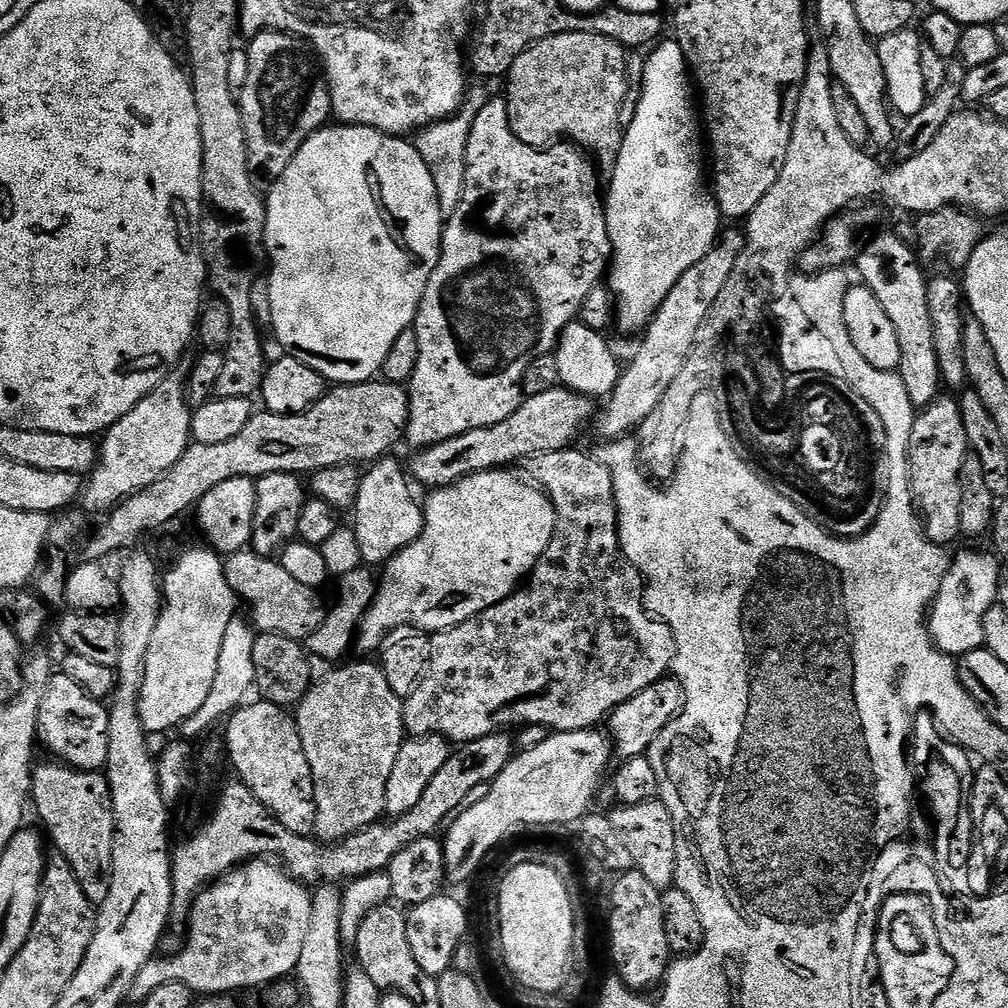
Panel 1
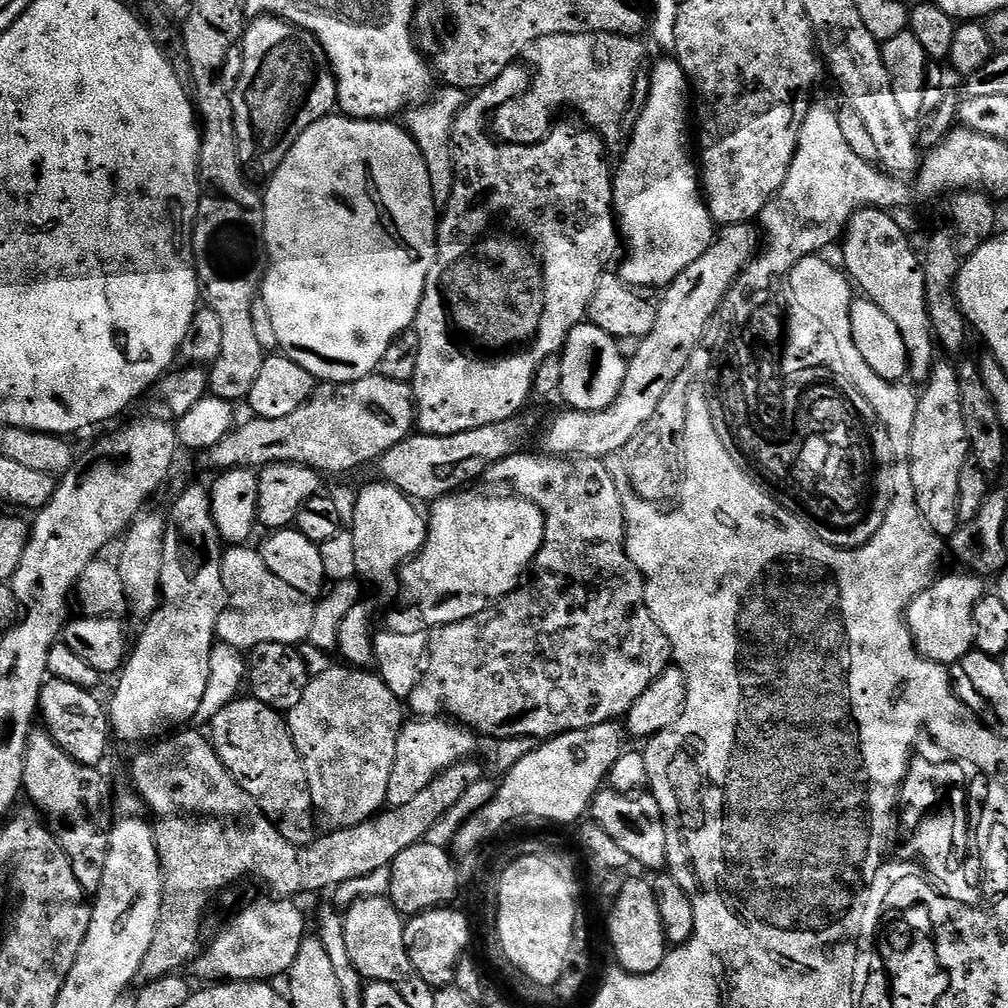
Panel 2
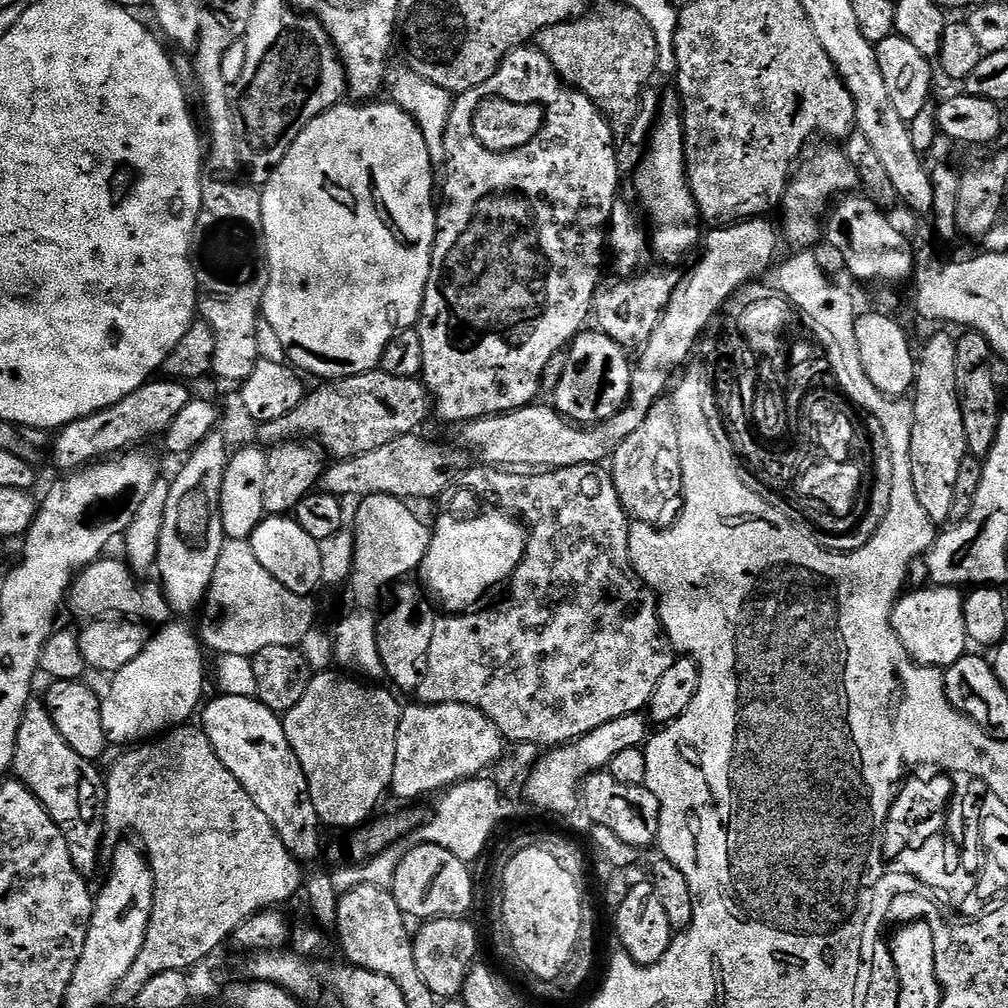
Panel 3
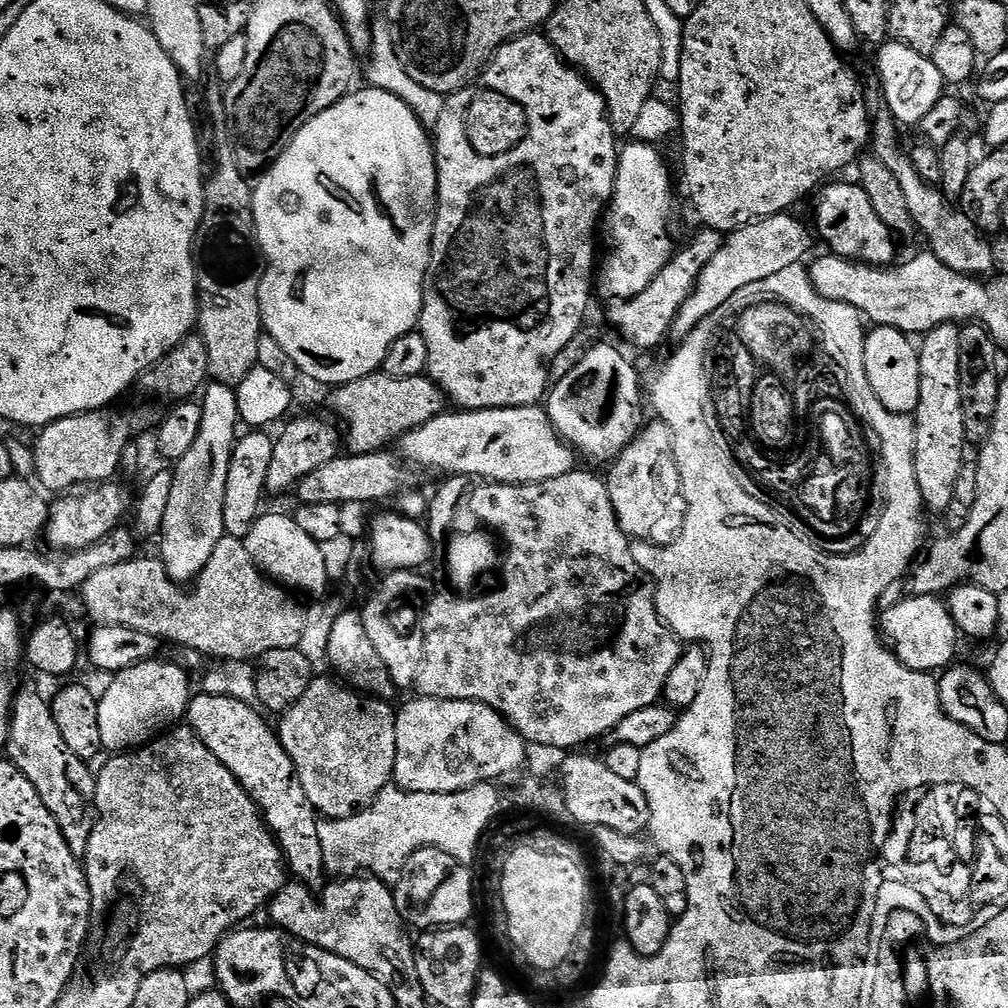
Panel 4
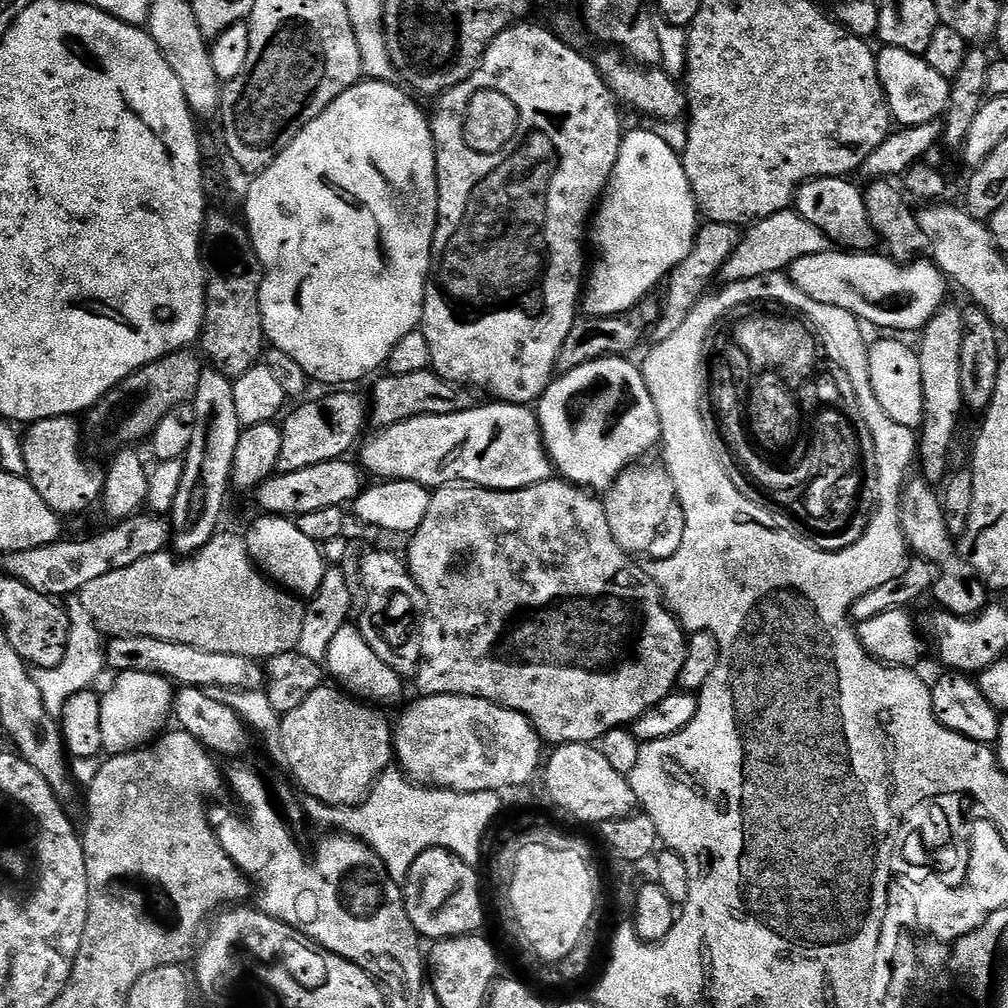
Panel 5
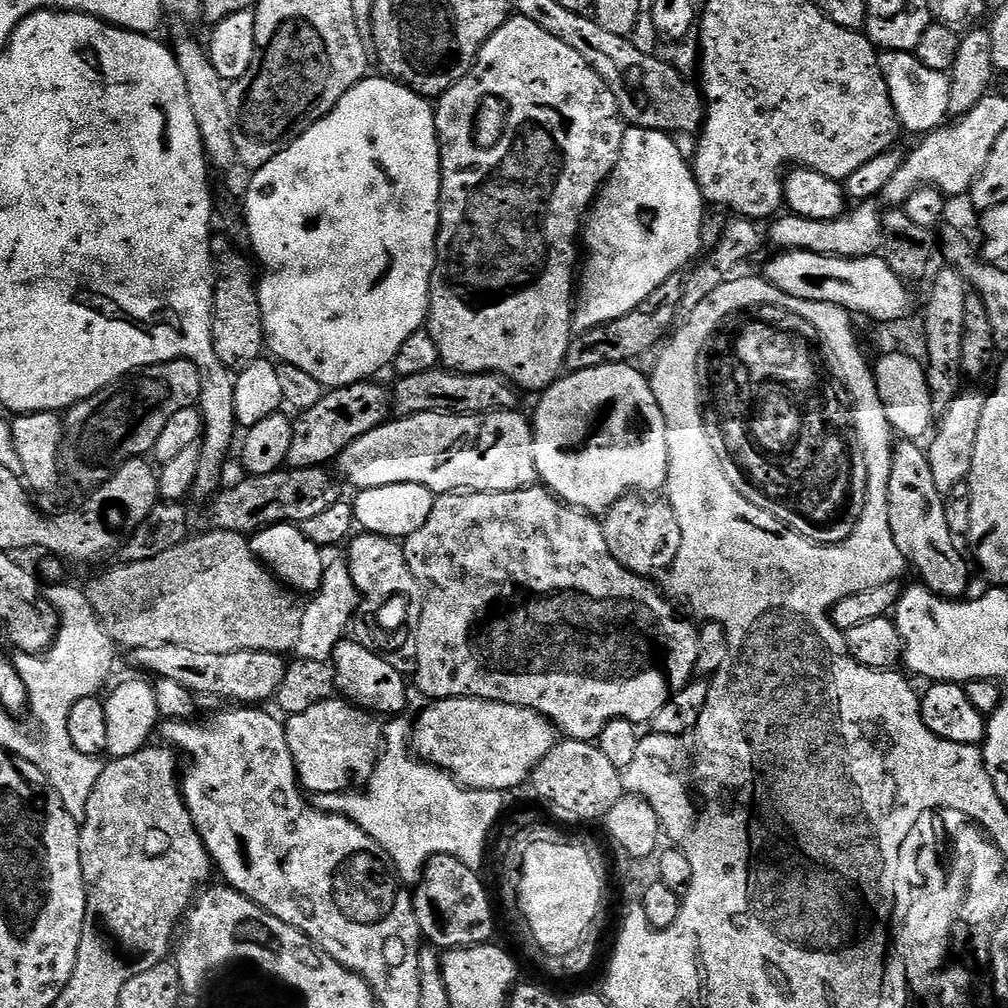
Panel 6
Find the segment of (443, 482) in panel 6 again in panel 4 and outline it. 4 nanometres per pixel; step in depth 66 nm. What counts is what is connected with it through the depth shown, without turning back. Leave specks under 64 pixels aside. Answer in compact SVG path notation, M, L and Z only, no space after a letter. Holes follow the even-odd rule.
M543 407L530 408L483 408L477 412L467 410L448 410L443 416L426 422L420 428L407 432L398 441L399 455L409 465L429 468L432 472L444 472L449 476L470 476L480 482L494 484L537 484L550 478L562 478L577 467L577 453L572 445L562 439L552 425Z

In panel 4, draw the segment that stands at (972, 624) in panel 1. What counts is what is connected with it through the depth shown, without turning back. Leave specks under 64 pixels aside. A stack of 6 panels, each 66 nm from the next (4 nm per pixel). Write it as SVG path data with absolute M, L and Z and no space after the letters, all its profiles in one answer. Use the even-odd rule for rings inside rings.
M905 596L879 613L878 628L896 657L915 672L932 674L949 667L957 659L956 643L961 643L962 637L956 631L947 603L940 596Z

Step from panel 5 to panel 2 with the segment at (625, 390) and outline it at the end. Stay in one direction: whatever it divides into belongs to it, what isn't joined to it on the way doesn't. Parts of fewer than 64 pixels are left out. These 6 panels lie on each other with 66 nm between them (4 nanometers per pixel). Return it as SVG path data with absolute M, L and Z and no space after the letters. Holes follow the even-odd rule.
M585 322L570 329L560 356L562 378L559 391L569 409L577 412L606 410L614 398L618 398L618 390L622 390L628 369L628 360L620 353L619 346L615 337L592 323Z

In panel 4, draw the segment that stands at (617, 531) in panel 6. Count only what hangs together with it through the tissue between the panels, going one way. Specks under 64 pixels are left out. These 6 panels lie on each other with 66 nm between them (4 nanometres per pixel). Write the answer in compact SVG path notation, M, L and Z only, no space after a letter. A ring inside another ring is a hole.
M663 421L655 423L657 425L645 423L632 443L627 444L611 461L609 468L612 469L606 475L606 483L622 531L633 541L664 547L680 536L688 503L673 456L672 435ZM636 448L640 448L640 452L636 452Z

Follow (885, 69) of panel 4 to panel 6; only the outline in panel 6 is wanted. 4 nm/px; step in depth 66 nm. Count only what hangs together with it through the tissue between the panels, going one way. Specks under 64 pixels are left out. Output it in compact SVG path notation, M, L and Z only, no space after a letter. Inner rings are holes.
M884 52L880 56L880 69L886 78L896 117L905 133L934 132L949 119L950 79L945 73L922 66L920 59L910 52Z

